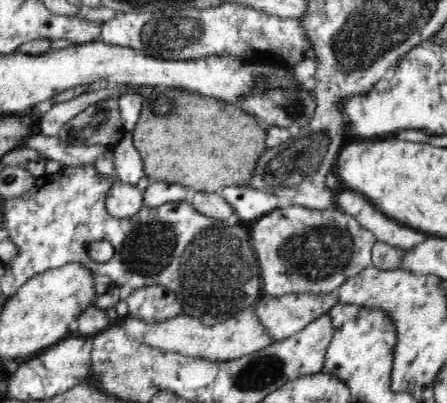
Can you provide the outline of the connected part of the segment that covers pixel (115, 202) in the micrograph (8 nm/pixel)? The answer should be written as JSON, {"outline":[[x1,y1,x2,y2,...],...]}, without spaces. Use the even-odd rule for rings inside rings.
{"outline":[[116,181,106,191,106,211,117,218,134,217,143,208,143,195,135,185]]}

